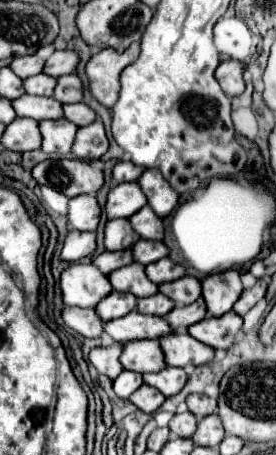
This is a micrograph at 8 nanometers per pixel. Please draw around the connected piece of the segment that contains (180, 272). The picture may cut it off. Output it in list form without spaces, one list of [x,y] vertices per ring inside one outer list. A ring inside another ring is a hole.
[[[161,258],[149,266],[145,266],[145,272],[149,276],[151,282],[155,284],[163,284],[163,282],[173,282],[177,278],[183,278],[185,276],[185,268],[171,262],[169,258]]]

